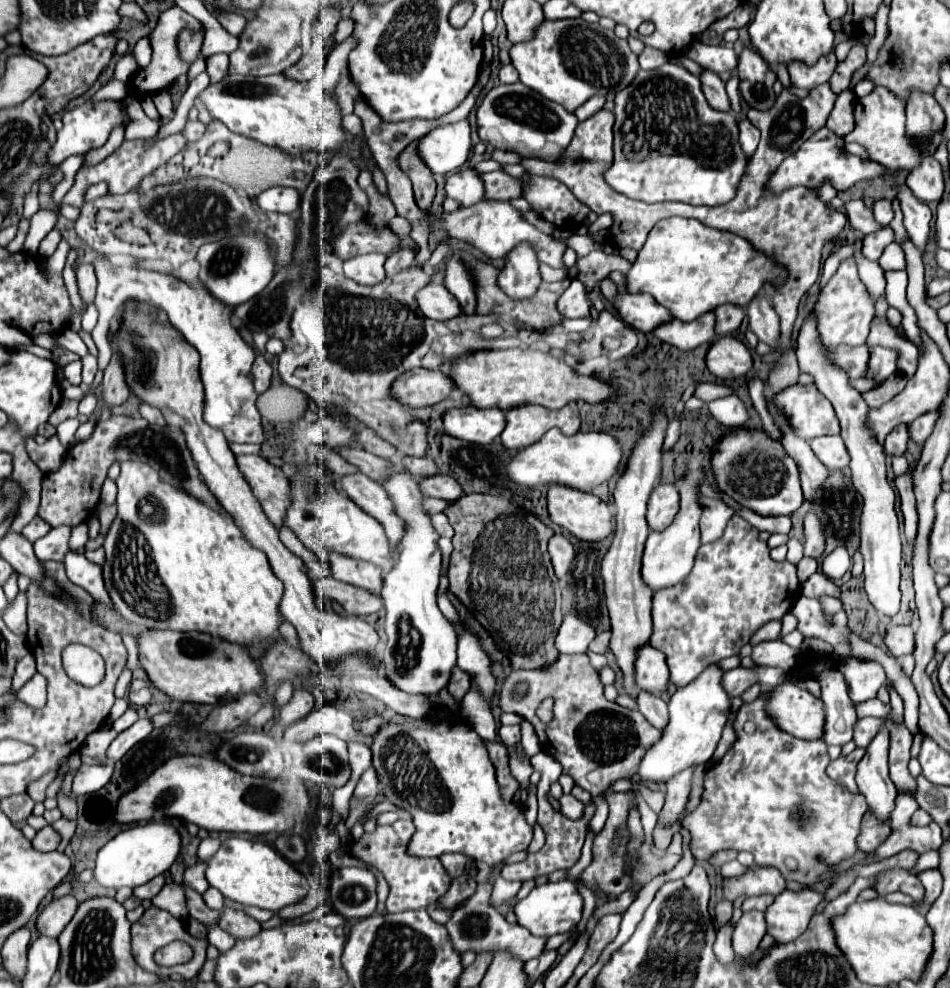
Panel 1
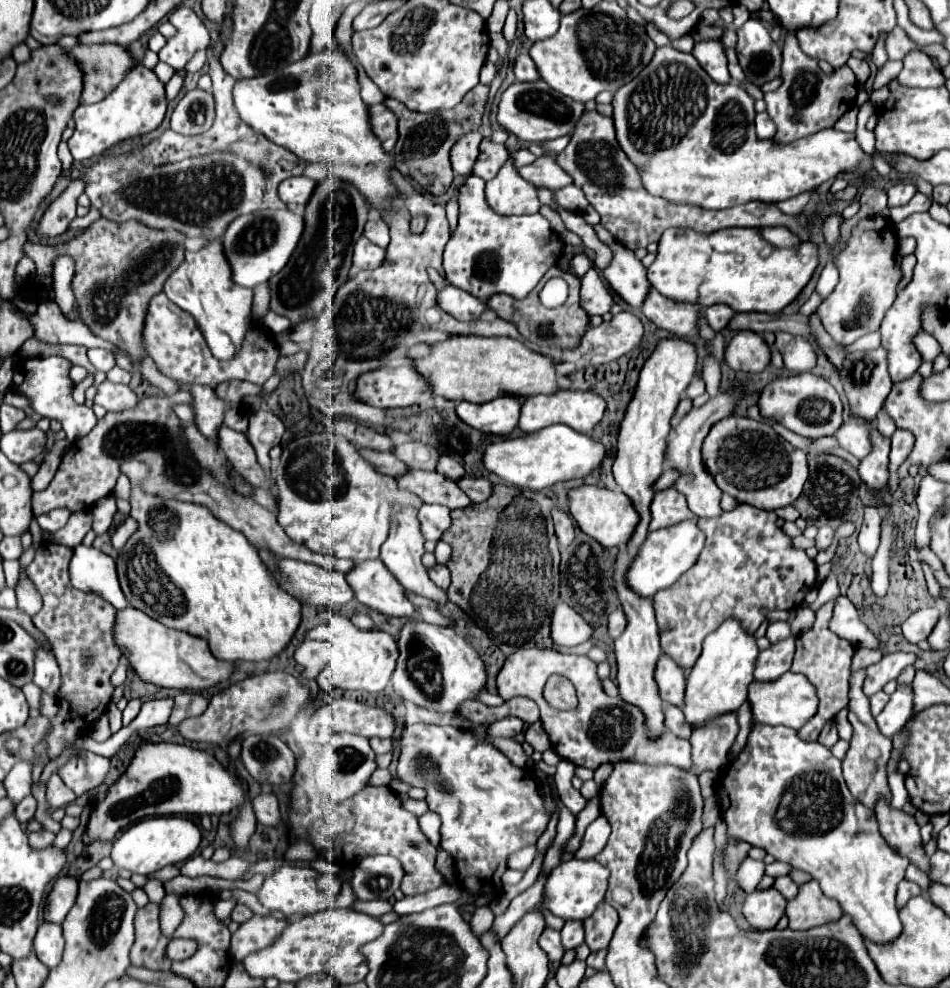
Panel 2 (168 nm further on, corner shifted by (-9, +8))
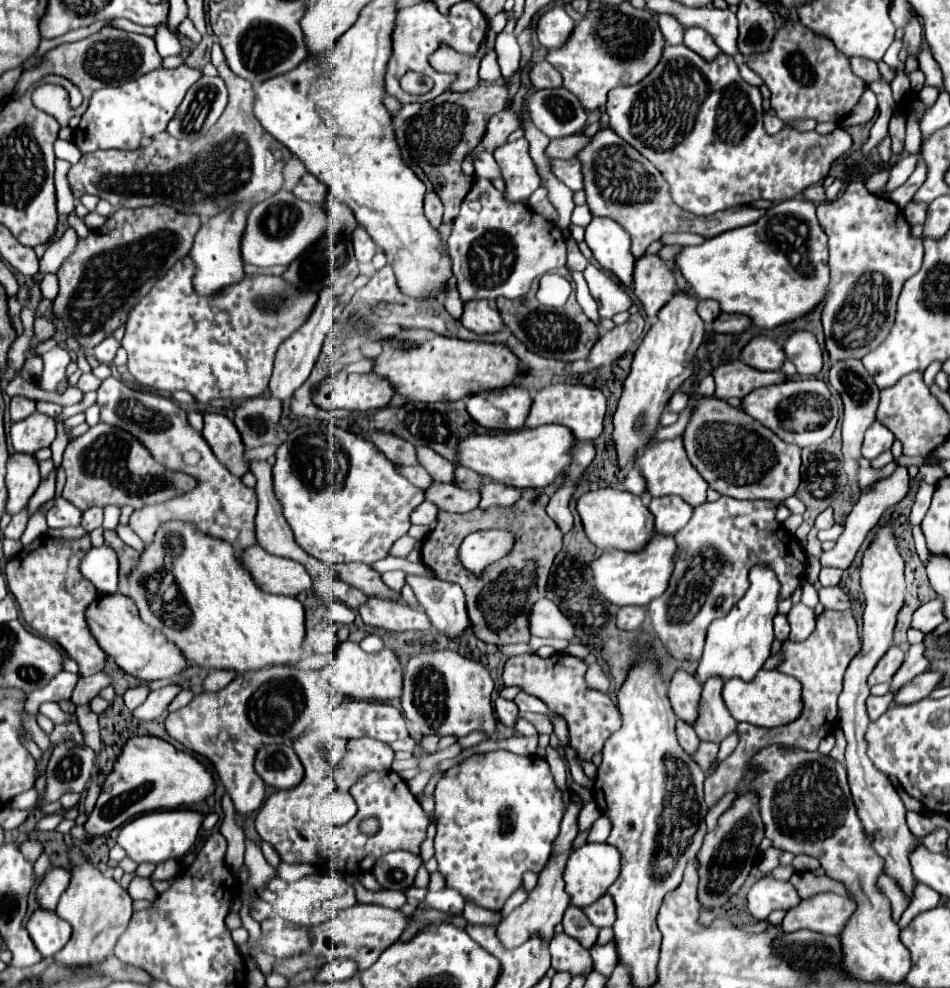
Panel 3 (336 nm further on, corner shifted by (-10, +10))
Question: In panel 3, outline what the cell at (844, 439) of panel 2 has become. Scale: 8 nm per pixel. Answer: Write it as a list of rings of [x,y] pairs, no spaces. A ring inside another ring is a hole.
[[[874,421],[872,427],[866,431],[866,437],[864,437],[864,459],[876,459],[882,451],[888,451],[892,447],[892,443],[896,441],[894,433],[884,427],[880,421]]]

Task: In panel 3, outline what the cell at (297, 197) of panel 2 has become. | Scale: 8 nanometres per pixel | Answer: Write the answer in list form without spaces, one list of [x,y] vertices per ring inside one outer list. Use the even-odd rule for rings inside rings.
[[[306,173],[298,185],[294,185],[292,193],[304,201],[310,201],[310,203],[324,203],[326,197],[328,197],[328,189],[324,187],[322,181],[318,181],[314,175]]]

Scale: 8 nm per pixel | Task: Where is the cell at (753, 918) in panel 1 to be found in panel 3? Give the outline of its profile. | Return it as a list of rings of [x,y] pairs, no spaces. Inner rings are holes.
[[[772,875],[760,877],[748,893],[748,909],[758,921],[766,919],[776,909],[788,911],[796,907],[800,901],[802,899],[798,897],[792,883],[778,881]]]

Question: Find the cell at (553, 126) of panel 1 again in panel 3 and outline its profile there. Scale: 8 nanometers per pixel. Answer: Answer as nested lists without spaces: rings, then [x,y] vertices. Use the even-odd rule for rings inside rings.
[[[564,87],[534,91],[528,113],[534,125],[550,139],[562,139],[580,133],[586,127],[586,111]]]

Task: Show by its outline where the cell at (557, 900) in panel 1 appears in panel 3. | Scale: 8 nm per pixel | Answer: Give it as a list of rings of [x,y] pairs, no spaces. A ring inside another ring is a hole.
[[[586,843],[584,847],[576,849],[572,853],[572,857],[568,859],[568,865],[566,865],[566,871],[564,871],[566,891],[572,897],[572,905],[586,907],[586,905],[594,903],[616,881],[618,873],[620,873],[620,851],[614,845]]]

